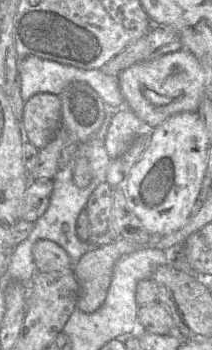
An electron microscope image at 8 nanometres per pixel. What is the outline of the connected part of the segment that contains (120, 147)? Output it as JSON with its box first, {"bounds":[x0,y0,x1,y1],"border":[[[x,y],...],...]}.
{"bounds":[105,105,149,159],"border":[[[124,105],[113,116],[107,131],[105,147],[108,155],[120,159],[135,138],[149,131],[146,124]]]}

